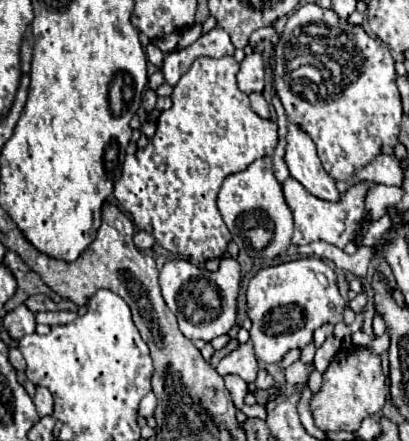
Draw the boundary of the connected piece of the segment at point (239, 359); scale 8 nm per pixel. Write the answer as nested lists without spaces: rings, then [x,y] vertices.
[[[251,341],[245,345],[239,345],[239,349],[235,349],[225,359],[221,359],[221,363],[217,365],[217,373],[219,375],[233,373],[233,375],[239,375],[241,379],[245,379],[247,383],[253,383],[257,377],[257,359],[253,355]]]

